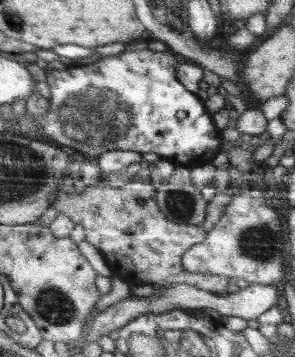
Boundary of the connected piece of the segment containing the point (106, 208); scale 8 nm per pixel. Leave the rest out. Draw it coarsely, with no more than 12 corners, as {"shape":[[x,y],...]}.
{"shape":[[153,170],[125,186],[60,189],[114,274],[135,284],[226,294],[232,279],[188,273],[207,237],[165,217]]}

